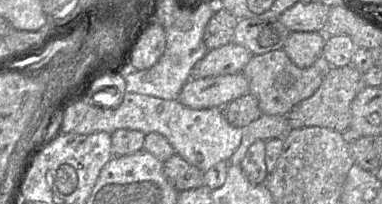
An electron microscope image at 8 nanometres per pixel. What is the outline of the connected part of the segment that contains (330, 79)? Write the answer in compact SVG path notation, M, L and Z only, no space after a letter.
M352 65L333 67L316 92L296 104L286 115L288 130L320 126L344 132L351 125L351 103L366 86L363 75Z

